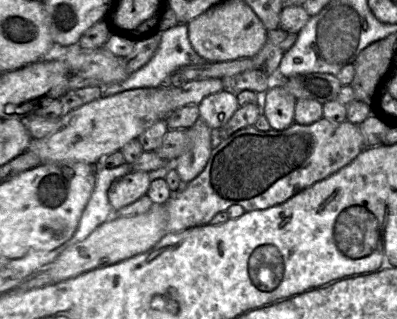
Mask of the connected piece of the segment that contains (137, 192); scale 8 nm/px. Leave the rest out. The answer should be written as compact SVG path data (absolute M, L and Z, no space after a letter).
M133 171L114 181L107 192L113 210L117 211L146 195L150 183L149 174L144 171Z

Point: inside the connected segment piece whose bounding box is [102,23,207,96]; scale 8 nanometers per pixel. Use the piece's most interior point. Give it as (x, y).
(175, 51)

